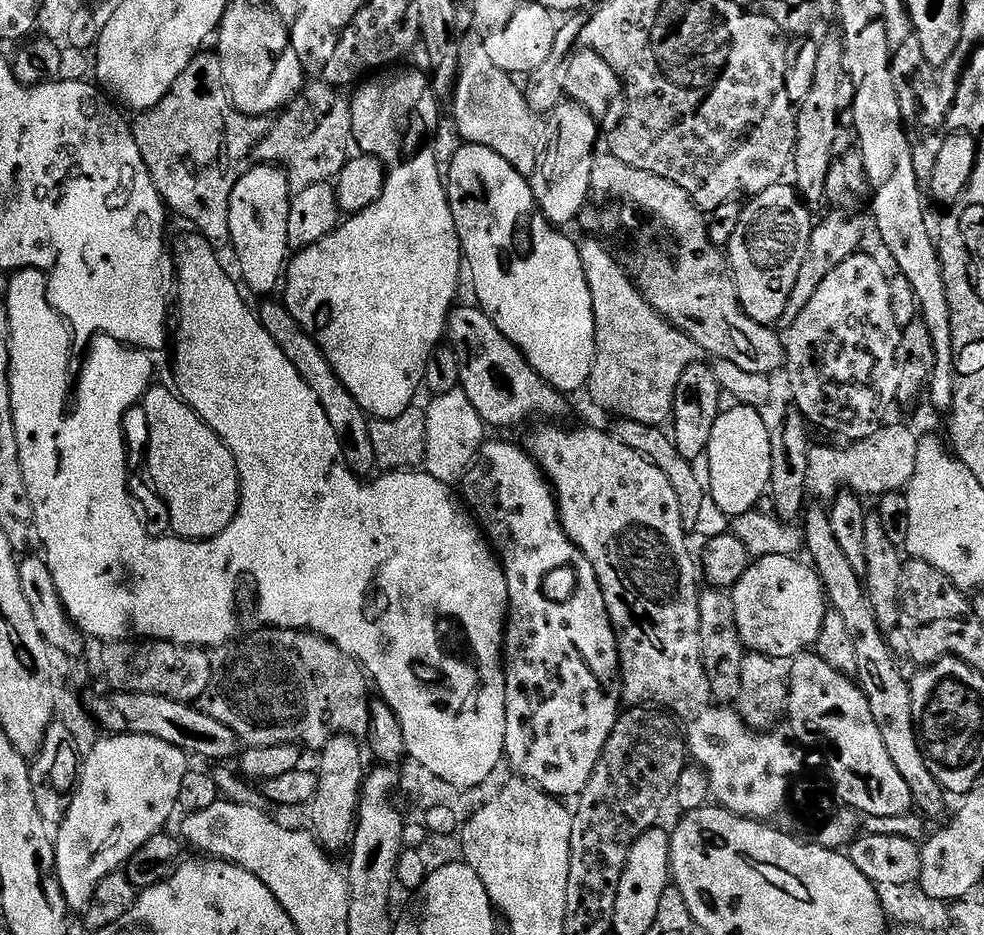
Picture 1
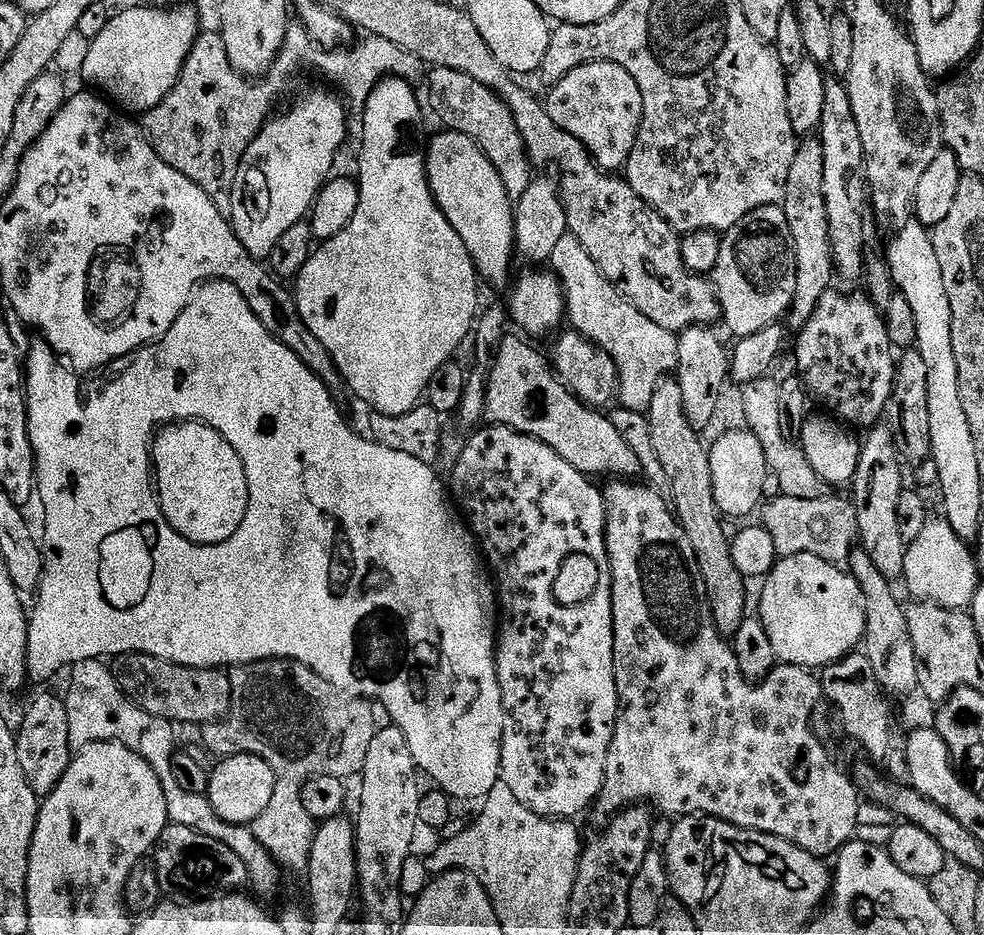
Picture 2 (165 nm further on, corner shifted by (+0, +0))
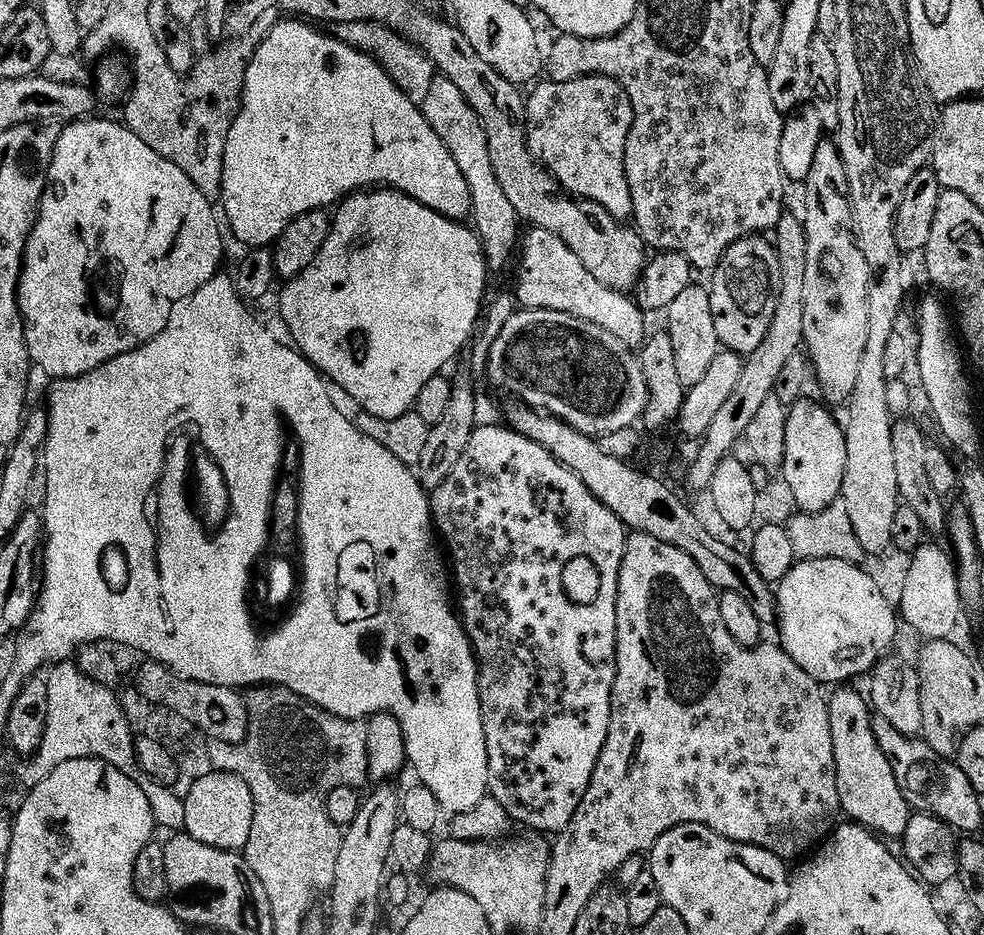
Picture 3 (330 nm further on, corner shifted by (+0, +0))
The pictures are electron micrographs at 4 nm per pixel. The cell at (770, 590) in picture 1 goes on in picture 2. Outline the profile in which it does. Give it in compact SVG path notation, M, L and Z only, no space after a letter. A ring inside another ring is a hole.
M814 554L785 556L777 559L771 572L764 577L762 587L758 618L766 630L766 638L770 638L770 646L774 646L774 654L780 664L823 670L829 664L837 664L842 657L853 655L861 647L866 630L864 599L855 578L843 567L822 558L814 558Z

